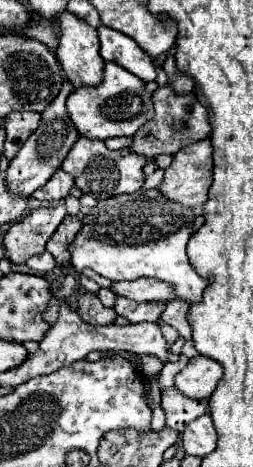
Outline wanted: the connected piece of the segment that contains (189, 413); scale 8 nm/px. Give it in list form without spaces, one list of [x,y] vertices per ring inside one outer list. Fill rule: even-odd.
[[[176,387],[162,391],[160,405],[166,415],[166,427],[170,427],[178,433],[182,433],[190,421],[194,421],[196,417],[200,417],[208,411],[208,401],[192,401],[192,399],[184,397]]]

